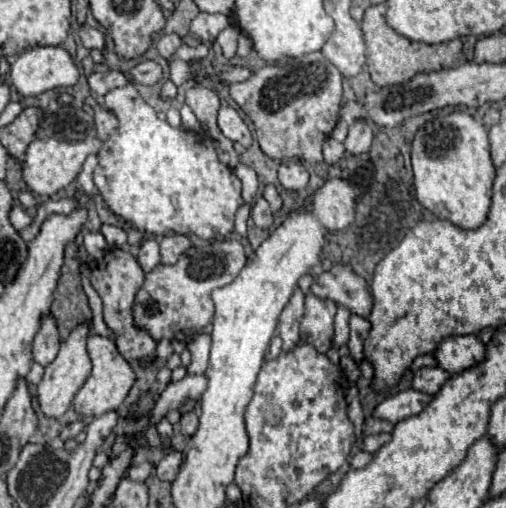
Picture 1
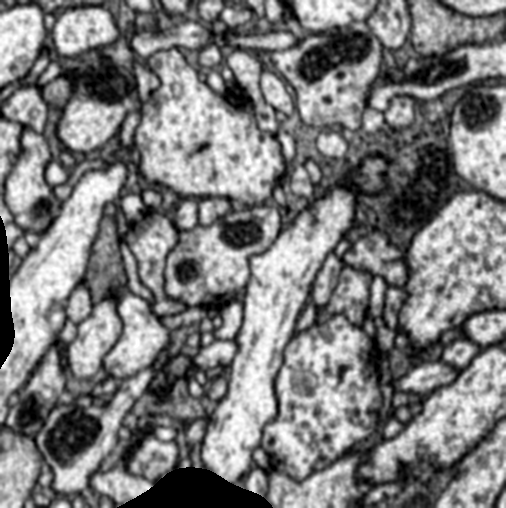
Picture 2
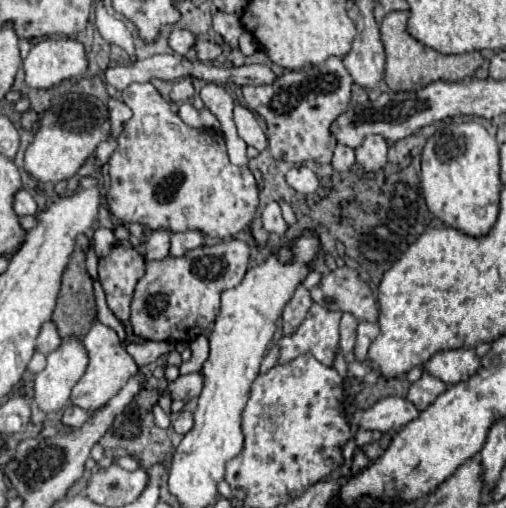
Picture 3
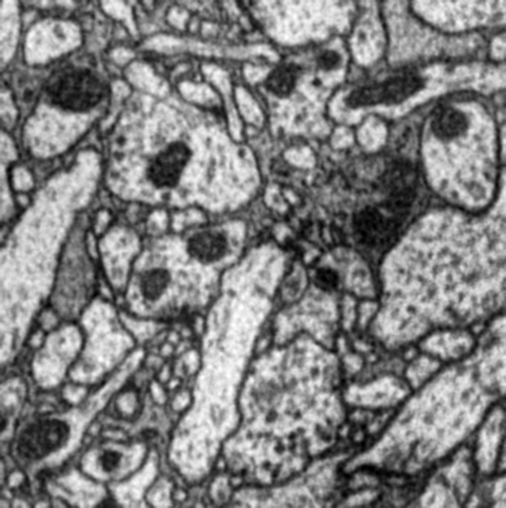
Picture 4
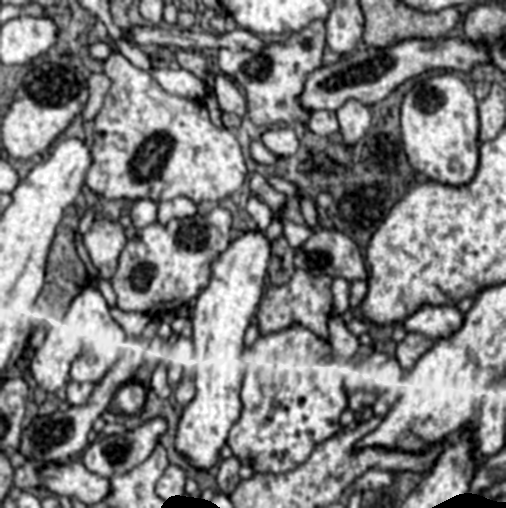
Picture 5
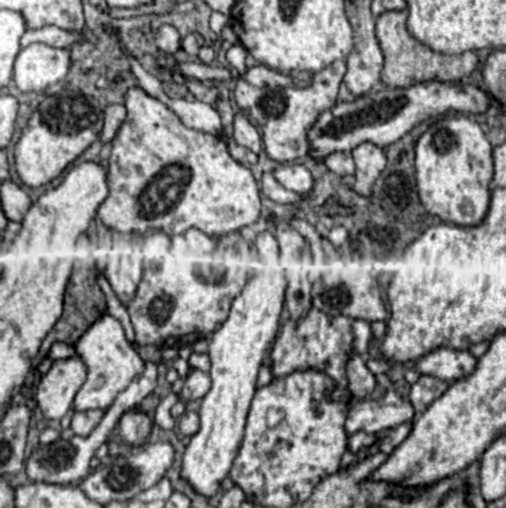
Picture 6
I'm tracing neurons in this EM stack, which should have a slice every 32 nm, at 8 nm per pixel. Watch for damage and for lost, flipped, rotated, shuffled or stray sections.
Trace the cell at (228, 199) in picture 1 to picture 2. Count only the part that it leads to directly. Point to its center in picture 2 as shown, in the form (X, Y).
(202, 144)

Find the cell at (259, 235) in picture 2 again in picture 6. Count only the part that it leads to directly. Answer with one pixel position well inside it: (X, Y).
(182, 299)

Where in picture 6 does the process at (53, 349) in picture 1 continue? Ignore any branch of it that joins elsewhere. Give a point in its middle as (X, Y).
(59, 351)

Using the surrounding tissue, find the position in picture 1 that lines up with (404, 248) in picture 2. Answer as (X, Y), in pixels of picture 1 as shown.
(368, 277)

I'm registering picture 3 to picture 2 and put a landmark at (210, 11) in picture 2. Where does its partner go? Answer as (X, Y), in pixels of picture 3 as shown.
(184, 44)

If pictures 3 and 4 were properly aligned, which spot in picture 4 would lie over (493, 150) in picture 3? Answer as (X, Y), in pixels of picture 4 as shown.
(493, 129)

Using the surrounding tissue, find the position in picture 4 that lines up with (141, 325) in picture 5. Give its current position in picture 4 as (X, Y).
(150, 333)

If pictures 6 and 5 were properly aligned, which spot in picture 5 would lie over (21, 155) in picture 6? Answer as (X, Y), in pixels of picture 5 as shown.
(7, 129)

